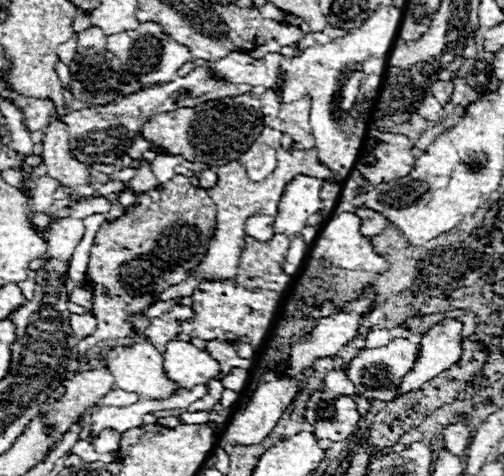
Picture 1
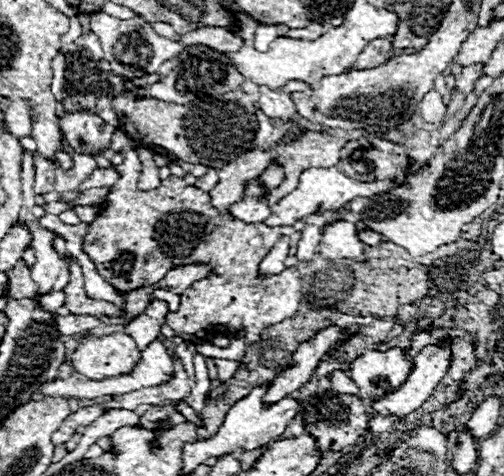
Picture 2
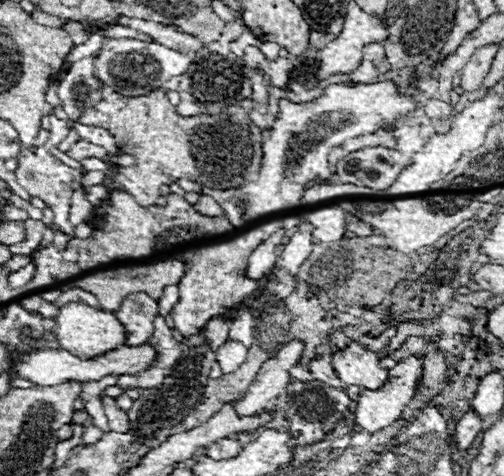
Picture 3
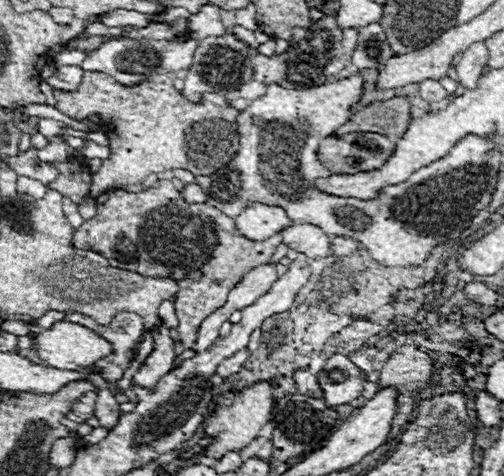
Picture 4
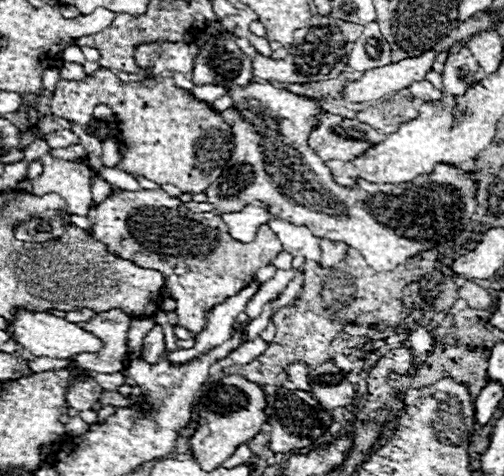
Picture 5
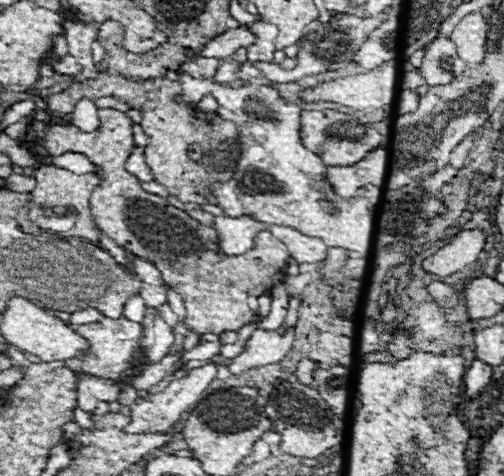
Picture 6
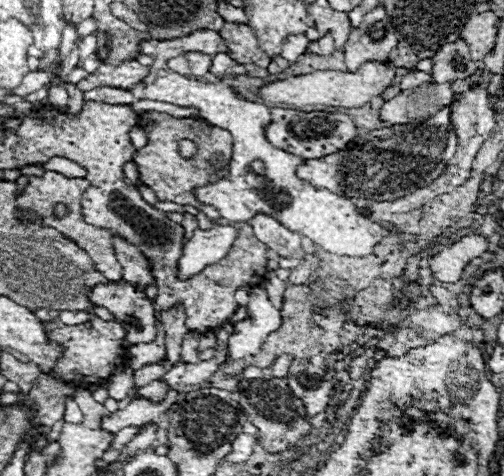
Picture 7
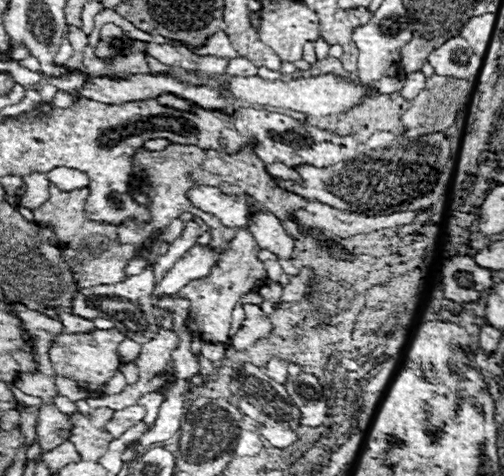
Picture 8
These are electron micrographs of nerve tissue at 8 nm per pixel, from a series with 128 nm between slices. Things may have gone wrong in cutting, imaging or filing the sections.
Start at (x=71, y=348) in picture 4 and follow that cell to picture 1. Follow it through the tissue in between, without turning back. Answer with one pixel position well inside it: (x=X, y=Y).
(x=139, y=369)

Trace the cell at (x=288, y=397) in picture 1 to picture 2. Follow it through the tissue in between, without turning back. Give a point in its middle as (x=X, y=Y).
(x=250, y=425)

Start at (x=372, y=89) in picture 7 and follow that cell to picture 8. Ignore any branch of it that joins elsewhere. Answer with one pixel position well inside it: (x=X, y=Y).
(x=321, y=95)

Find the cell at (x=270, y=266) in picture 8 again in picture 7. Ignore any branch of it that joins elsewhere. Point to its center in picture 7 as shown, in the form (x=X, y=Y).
(x=276, y=289)

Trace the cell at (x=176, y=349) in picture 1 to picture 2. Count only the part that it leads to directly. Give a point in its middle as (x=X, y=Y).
(x=156, y=368)

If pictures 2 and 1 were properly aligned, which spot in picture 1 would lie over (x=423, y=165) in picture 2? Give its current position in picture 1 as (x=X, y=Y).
(x=422, y=155)

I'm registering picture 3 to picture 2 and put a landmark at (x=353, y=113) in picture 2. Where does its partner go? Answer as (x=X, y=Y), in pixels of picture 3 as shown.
(x=359, y=124)

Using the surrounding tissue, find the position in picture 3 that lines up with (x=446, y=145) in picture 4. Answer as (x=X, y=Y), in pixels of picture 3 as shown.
(x=447, y=160)

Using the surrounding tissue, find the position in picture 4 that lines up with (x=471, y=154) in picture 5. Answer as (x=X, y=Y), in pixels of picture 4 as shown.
(x=477, y=148)

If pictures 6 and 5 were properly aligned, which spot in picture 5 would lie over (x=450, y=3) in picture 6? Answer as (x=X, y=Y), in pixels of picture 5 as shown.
(x=459, y=8)

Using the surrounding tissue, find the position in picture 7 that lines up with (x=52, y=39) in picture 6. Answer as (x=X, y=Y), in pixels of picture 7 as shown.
(x=46, y=38)

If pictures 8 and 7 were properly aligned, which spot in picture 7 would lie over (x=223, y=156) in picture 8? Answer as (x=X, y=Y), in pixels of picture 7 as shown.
(x=209, y=150)

